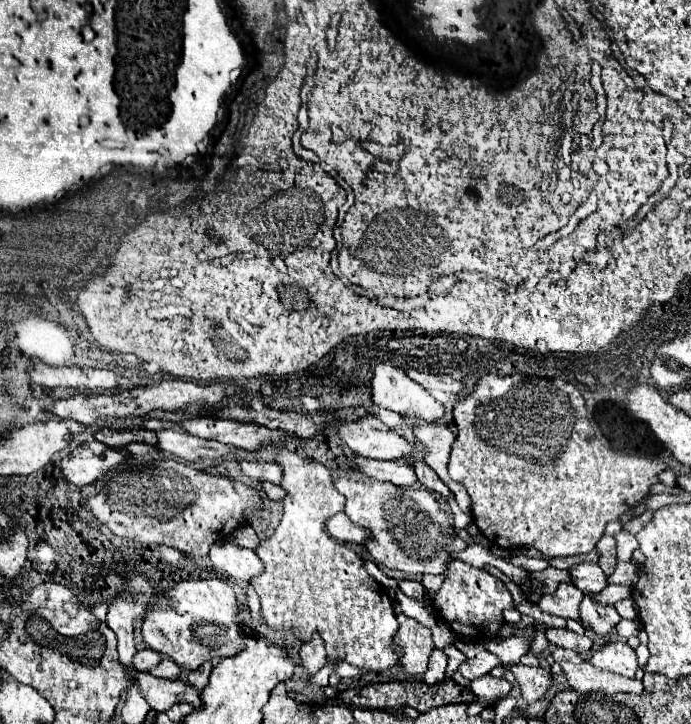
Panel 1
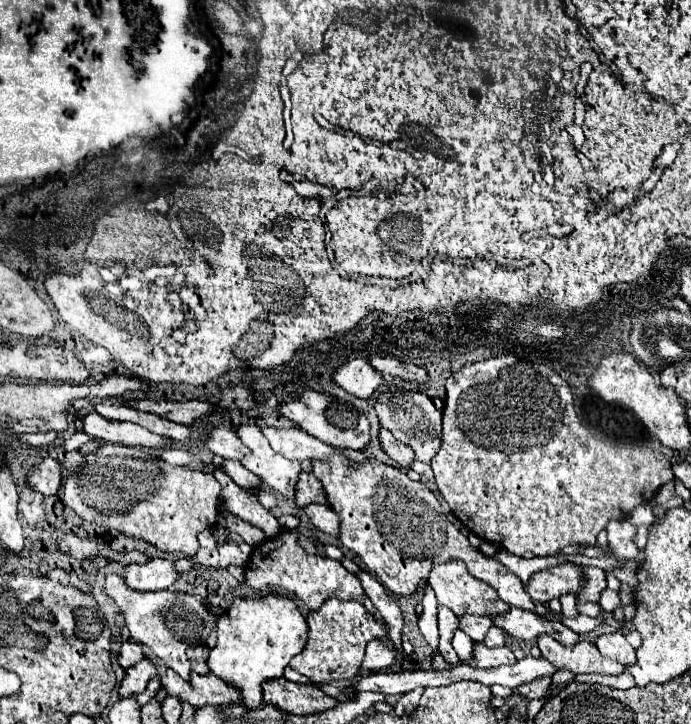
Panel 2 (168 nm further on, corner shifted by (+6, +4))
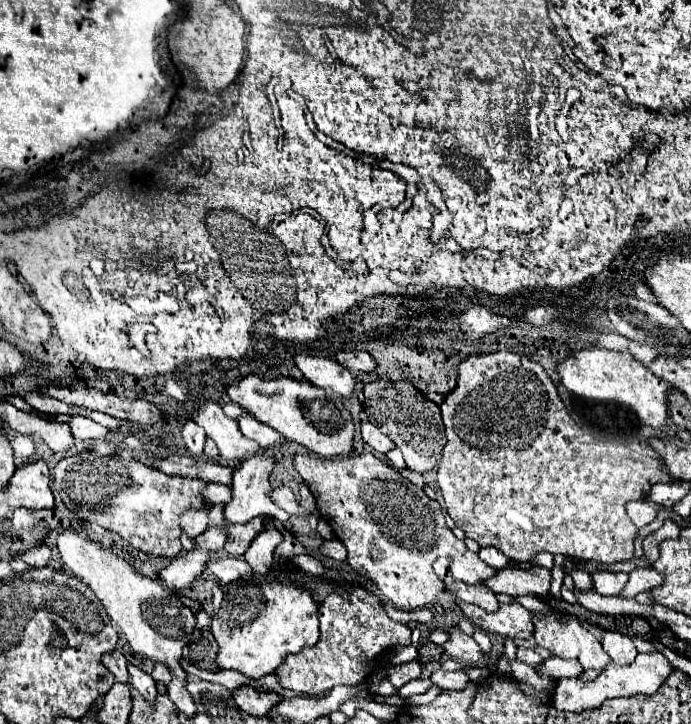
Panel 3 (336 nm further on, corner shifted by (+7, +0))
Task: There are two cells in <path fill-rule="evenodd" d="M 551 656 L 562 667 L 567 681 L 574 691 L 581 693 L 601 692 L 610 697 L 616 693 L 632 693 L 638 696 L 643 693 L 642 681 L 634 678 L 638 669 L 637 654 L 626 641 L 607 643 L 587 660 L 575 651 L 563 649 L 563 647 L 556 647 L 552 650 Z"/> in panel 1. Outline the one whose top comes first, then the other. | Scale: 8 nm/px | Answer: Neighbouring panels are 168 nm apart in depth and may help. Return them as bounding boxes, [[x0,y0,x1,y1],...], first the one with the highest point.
[[587,641,638,679],[551,647,643,697]]

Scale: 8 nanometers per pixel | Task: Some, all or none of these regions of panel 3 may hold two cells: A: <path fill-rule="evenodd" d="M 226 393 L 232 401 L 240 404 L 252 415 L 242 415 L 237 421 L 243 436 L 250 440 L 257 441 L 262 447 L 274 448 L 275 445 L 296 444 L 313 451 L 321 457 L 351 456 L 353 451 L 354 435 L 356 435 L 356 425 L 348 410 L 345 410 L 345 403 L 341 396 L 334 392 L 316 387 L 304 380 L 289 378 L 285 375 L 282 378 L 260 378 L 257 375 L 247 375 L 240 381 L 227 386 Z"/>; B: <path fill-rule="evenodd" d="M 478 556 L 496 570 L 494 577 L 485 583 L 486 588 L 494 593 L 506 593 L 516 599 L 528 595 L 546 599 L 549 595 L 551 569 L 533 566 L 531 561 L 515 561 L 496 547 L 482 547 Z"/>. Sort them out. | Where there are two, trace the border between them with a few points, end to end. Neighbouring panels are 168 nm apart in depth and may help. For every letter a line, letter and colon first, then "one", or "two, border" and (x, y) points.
A: two, border (250, 415), (273, 427), (291, 442)
B: two, border (533, 566), (529, 566), (526, 569), (506, 566), (496, 570)

